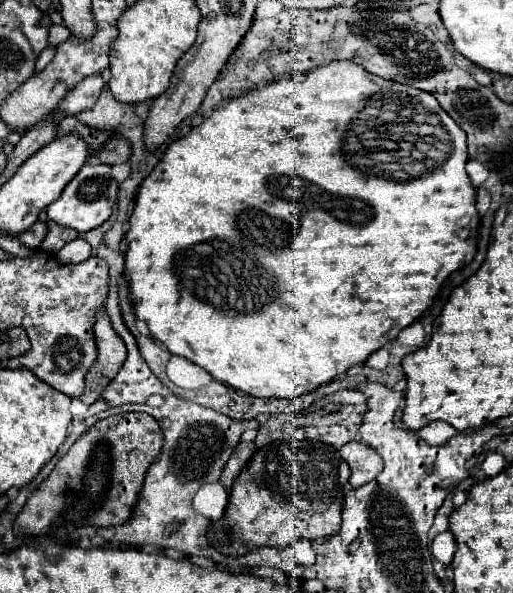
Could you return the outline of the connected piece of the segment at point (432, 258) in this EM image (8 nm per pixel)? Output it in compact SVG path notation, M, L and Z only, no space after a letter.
M335 60L327 66L319 66L315 70L311 70L303 80L277 80L271 84L265 84L261 88L255 88L243 96L233 98L225 108L217 108L209 118L203 120L203 124L195 126L187 136L179 138L177 142L169 144L165 156L161 158L161 162L155 166L155 170L143 180L139 194L135 198L135 208L133 214L129 218L129 232L125 236L125 240L129 242L129 250L125 254L125 270L129 272L129 282L131 282L131 300L133 300L133 308L137 318L147 322L147 328L151 332L151 336L155 340L159 340L171 354L183 356L191 362L195 362L197 366L205 368L215 380L221 380L221 384L227 384L235 390L247 392L251 396L257 398L299 398L311 390L315 390L317 386L325 384L327 380L333 380L335 376L345 374L351 366L355 364L363 364L375 350L383 348L387 342L395 340L399 336L399 332L403 328L407 328L409 324L413 324L433 302L433 298L437 296L441 284L447 280L447 276L463 266L467 266L475 252L477 252L477 224L479 224L479 212L475 208L475 188L465 172L465 164L467 164L467 144L465 144L465 132L459 128L459 124L453 122L453 118L447 116L447 112L439 106L439 102L423 90L417 90L413 86L405 86L405 84L397 84L391 80L383 80L371 72L367 72L365 68L357 66L355 62L349 60Z

